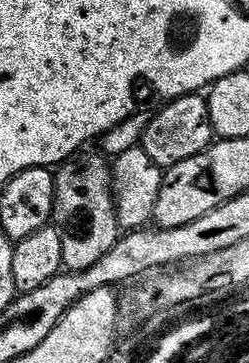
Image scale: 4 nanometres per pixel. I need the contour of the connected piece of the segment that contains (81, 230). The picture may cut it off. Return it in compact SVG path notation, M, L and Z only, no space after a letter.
M78 154L60 164L56 168L53 184L55 189L53 219L61 230L61 241L64 244L64 266L73 273L88 272L102 256L112 250L123 231L117 223L115 210L114 168L104 154L85 154Z

